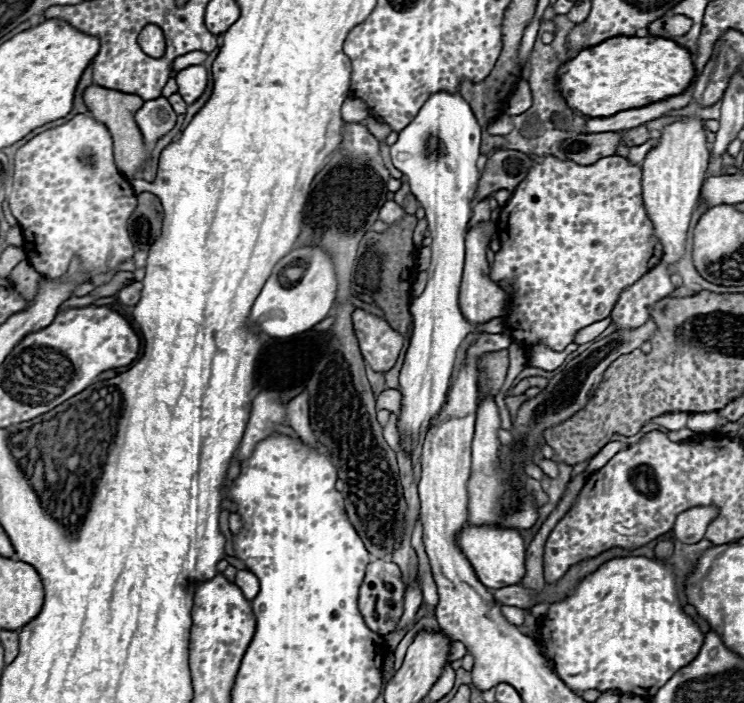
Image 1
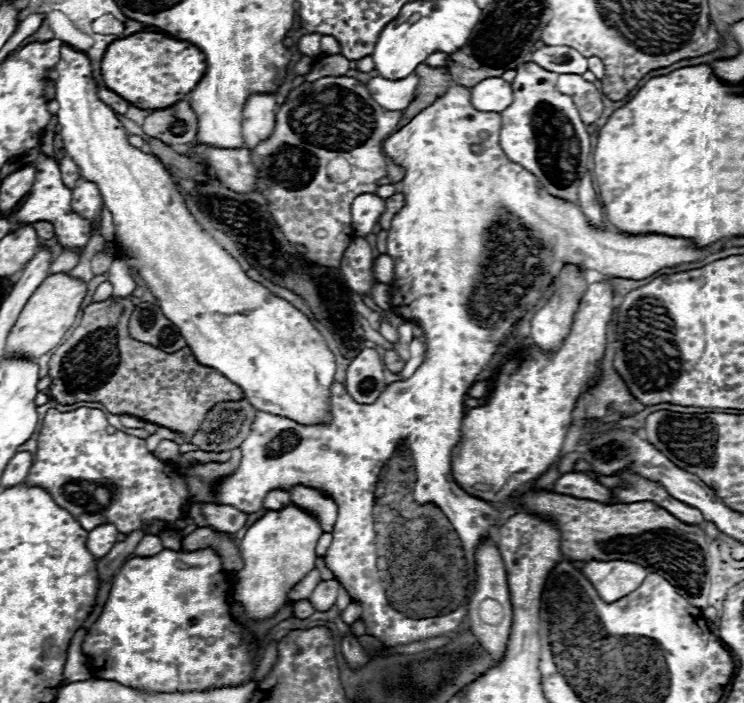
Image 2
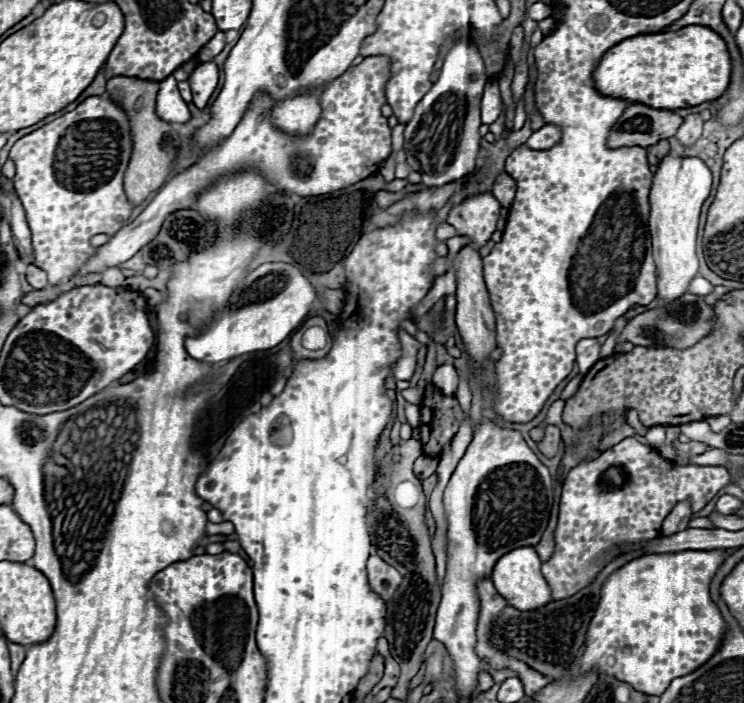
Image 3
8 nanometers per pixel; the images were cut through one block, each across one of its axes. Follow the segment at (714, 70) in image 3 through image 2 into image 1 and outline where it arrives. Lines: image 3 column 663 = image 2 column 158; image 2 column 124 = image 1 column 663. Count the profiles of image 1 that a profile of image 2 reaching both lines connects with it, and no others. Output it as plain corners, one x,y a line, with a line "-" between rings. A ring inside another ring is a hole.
616,36
582,50
576,58
568,60
558,74
560,94
566,104
584,116
598,118
682,94
692,84
696,68
690,52
674,40
660,36

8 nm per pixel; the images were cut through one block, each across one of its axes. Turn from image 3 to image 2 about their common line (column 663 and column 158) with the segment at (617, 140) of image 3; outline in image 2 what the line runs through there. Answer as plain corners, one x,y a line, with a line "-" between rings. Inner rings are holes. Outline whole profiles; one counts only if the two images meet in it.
182,100
164,110
154,110
146,116
142,130
168,146
188,144
196,136
196,114
188,102

